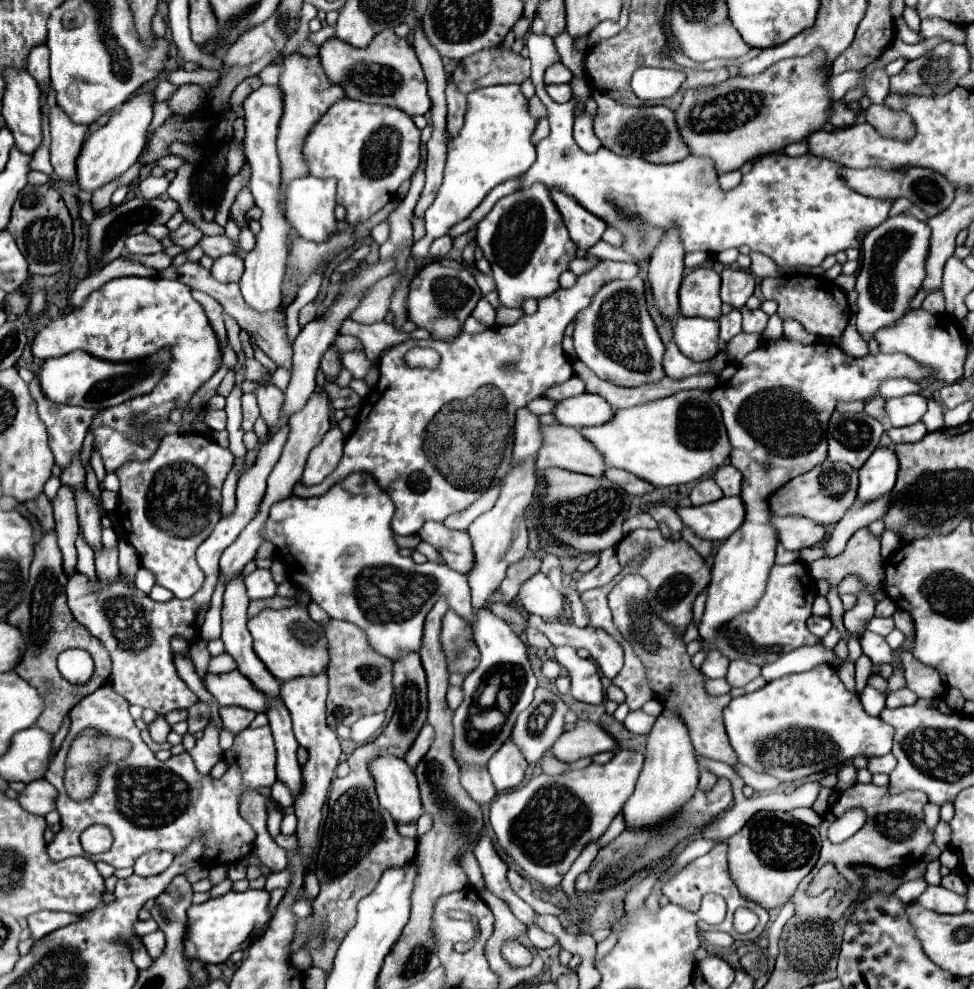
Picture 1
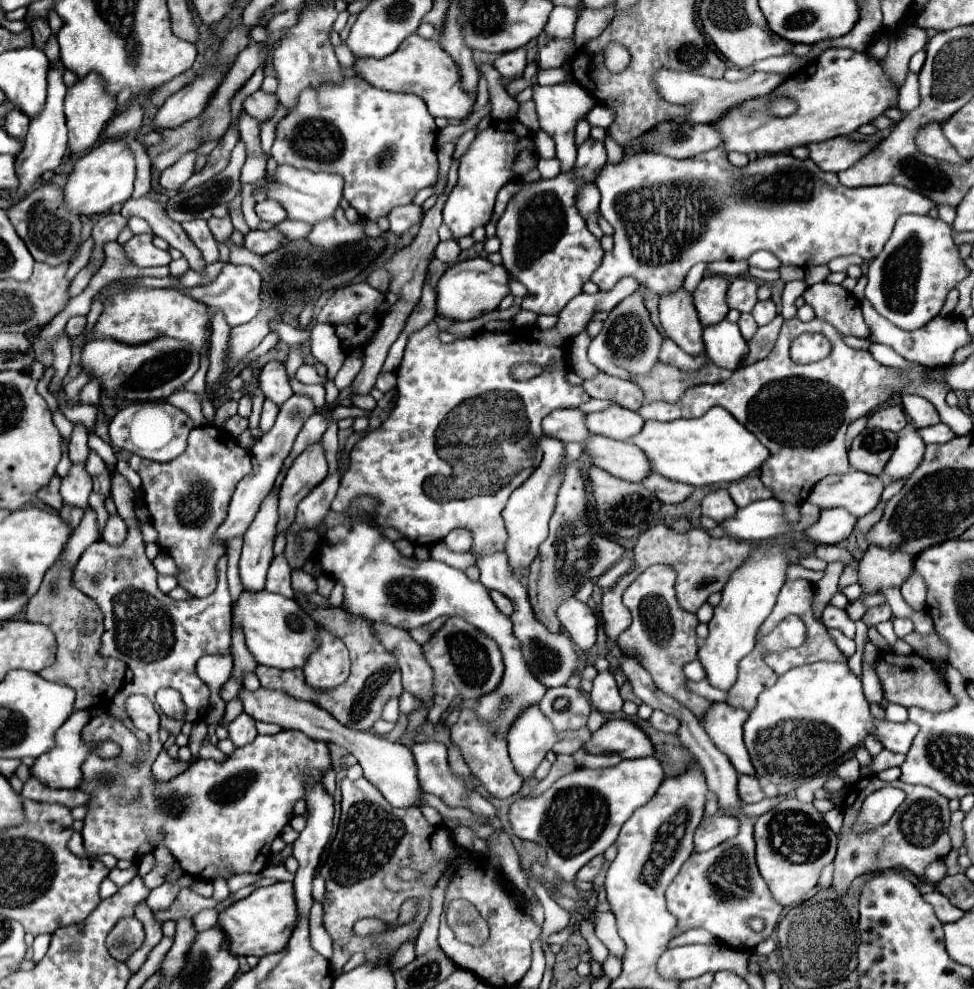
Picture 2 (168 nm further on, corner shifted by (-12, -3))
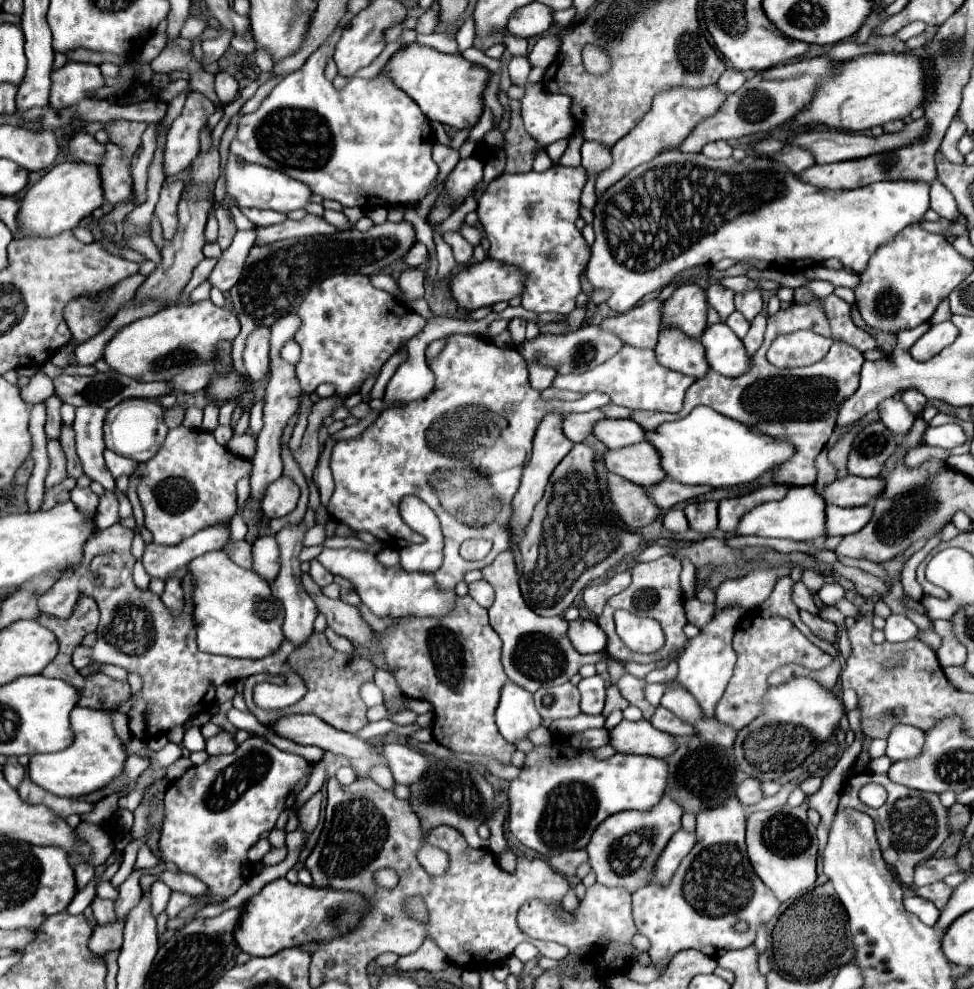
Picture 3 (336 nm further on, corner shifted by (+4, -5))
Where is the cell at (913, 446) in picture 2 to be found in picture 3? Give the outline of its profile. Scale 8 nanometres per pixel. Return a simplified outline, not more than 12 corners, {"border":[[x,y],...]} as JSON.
{"border":[[898,397],[882,401],[880,421],[898,437],[914,425],[914,417]]}

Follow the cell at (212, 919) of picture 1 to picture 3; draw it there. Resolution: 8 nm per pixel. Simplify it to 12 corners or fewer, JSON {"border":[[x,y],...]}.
{"border":[[276,879],[234,929],[256,957],[348,933],[366,903]]}

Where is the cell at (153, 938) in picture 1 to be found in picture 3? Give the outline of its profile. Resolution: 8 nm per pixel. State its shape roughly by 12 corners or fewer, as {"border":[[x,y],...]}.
{"border":[[154,881],[150,899],[152,915],[166,909],[170,891],[162,881]]}

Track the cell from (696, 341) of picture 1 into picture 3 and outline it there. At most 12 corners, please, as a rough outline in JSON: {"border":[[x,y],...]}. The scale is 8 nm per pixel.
{"border":[[726,323],[706,327],[700,341],[712,371],[736,377],[750,357]]}

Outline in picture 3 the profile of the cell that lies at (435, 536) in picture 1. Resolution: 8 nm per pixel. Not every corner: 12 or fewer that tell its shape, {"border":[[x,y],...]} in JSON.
{"border":[[512,551],[482,569],[496,599],[508,679],[536,693],[570,681],[586,663],[564,617],[540,617],[518,589]]}

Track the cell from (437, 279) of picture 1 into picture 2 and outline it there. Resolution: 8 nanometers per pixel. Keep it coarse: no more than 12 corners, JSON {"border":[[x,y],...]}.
{"border":[[482,257],[452,265],[436,311],[458,321],[498,309],[510,295],[504,265]]}

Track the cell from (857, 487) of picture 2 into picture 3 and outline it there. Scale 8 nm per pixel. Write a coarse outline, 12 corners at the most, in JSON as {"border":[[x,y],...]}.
{"border":[[846,475],[814,489],[826,505],[860,507],[884,491],[884,481]]}

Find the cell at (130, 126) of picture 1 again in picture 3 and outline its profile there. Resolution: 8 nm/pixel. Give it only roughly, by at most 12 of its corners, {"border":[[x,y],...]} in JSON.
{"border":[[52,167],[22,199],[20,237],[54,237],[104,205],[100,169]]}

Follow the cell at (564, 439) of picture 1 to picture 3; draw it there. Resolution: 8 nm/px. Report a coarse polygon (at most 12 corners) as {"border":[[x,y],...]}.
{"border":[[646,441],[606,449],[608,471],[642,487],[664,479]]}

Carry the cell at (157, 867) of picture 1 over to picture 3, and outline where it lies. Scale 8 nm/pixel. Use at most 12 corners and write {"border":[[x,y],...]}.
{"border":[[140,871],[120,885],[114,905],[118,917],[128,915],[142,899]]}

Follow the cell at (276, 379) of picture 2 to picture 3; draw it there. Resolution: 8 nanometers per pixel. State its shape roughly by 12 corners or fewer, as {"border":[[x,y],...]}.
{"border":[[270,329],[250,333],[246,373],[264,381],[270,371]]}

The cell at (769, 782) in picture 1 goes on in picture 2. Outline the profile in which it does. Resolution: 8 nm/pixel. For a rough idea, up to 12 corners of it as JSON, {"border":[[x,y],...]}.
{"border":[[710,703],[708,737],[736,771],[754,775],[742,739],[748,713]]}

